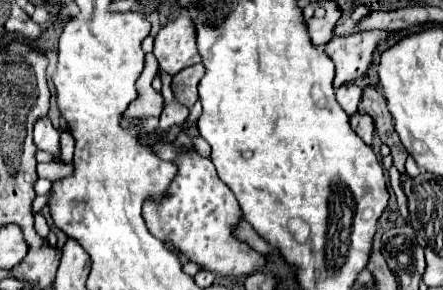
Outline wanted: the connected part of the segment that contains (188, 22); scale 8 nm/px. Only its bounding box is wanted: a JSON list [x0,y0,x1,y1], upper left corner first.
[153,17,201,75]

